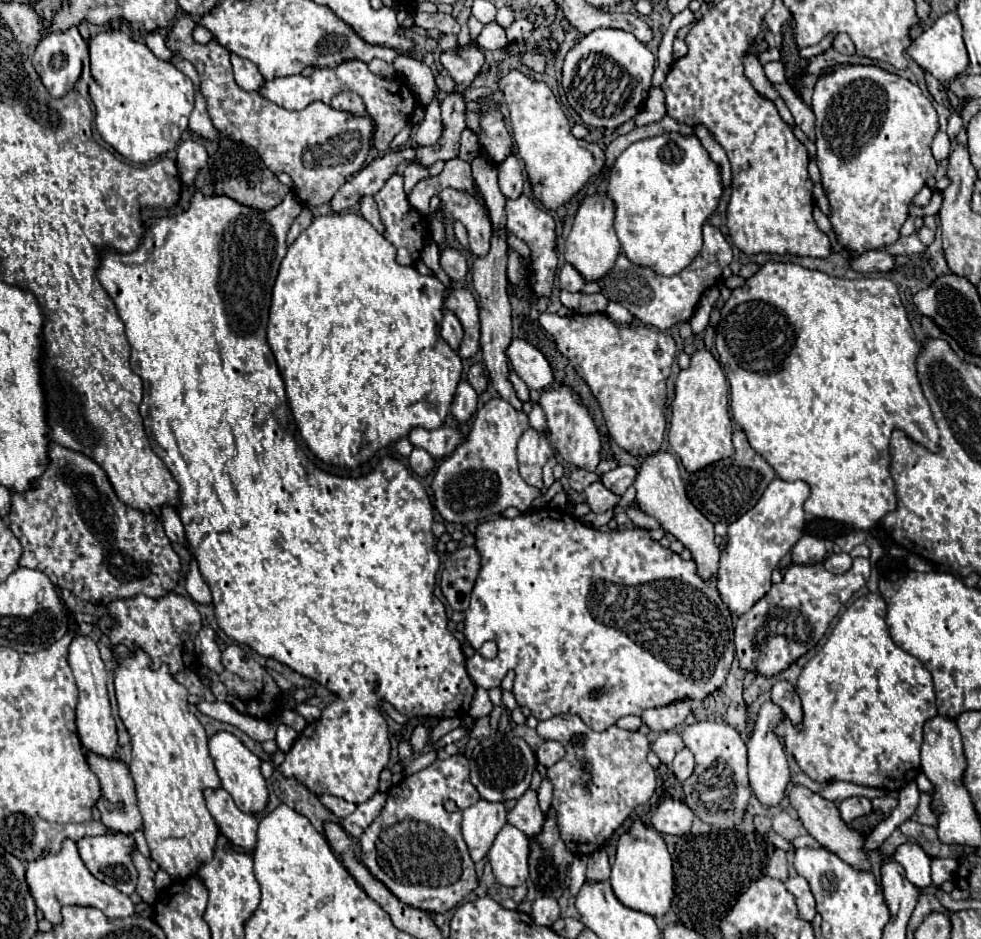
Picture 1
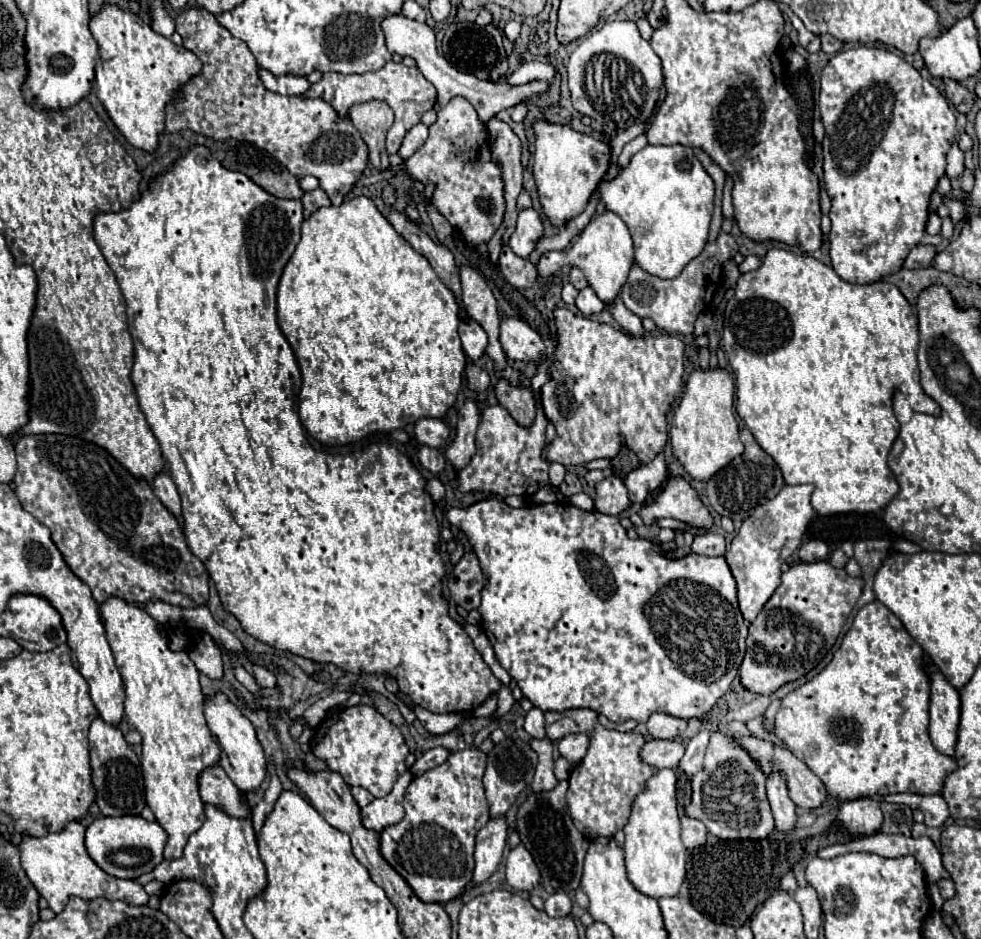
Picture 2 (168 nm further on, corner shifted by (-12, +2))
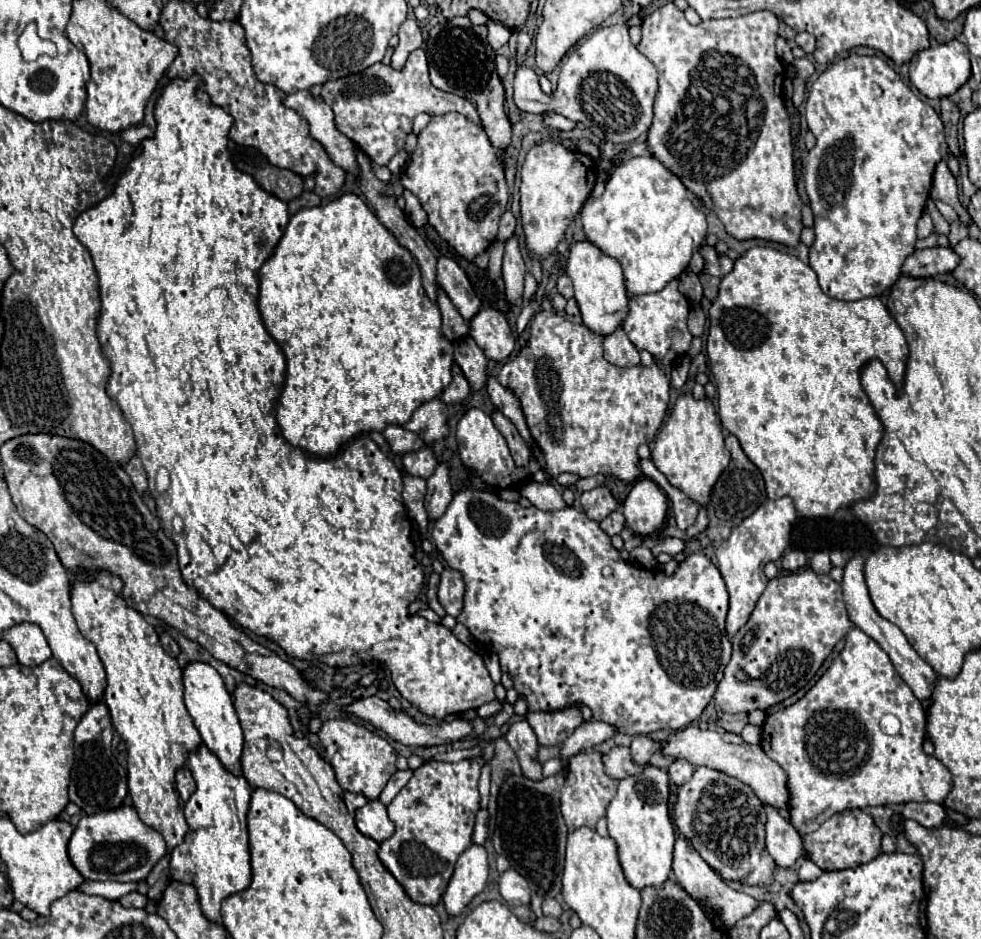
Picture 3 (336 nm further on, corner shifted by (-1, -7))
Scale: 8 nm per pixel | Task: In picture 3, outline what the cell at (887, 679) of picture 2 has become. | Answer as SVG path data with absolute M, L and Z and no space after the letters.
M853 626L845 636L845 648L839 652L827 672L815 682L815 686L795 704L769 714L763 724L761 748L789 776L789 812L791 824L797 828L797 832L815 832L827 820L827 816L851 808L907 802L941 804L951 790L951 772L935 756L923 752L925 724L927 718L921 702L901 680L887 652L871 636Z

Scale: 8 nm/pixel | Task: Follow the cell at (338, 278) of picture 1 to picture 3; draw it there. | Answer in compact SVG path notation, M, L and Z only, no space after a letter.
M343 194L337 200L331 200L325 206L315 208L303 208L295 216L291 216L289 226L281 238L281 242L275 248L275 254L261 266L259 270L259 312L263 318L263 324L267 332L275 338L279 348L283 350L287 358L287 374L285 374L285 386L281 390L279 402L277 402L277 422L293 446L299 446L307 452L319 454L319 456L331 456L339 452L349 440L357 438L359 434L367 432L383 432L389 424L403 426L409 422L413 412L433 398L439 398L441 392L451 384L451 366L453 366L453 344L445 338L441 330L441 312L439 306L427 298L423 284L421 284L421 272L407 248L403 248L393 234L379 222L379 218L369 210L369 206L357 196L357 194Z

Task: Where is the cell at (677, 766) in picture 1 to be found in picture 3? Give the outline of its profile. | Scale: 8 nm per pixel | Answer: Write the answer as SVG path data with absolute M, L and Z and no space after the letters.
M677 758L677 760L673 760L673 764L667 768L669 778L671 778L677 786L681 786L683 782L689 782L691 776L693 776L693 770L695 770L695 766L689 764L685 758Z

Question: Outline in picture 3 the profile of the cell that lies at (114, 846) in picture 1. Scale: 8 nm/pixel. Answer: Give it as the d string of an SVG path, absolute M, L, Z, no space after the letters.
M121 806L119 810L109 810L103 814L83 816L69 840L69 858L87 880L141 882L147 878L147 874L163 854L163 836L151 826L143 824L135 808L129 806Z

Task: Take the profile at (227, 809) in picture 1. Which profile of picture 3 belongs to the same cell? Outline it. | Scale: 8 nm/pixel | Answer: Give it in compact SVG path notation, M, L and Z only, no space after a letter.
M181 768L175 776L175 788L179 792L179 796L187 802L191 798L191 794L195 792L195 780L191 776L191 772L187 768Z

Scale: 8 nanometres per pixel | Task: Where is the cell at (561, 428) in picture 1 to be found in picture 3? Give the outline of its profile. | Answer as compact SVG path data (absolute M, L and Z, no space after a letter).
M539 310L531 318L527 346L521 348L519 356L501 368L497 378L521 400L527 426L545 454L545 472L551 478L557 478L561 472L571 472L581 478L601 472L613 474L623 482L633 482L641 476L637 448L639 444L654 439L665 418L669 402L669 380L657 362L651 366L639 364L633 368L613 366L603 358L603 336L595 334L583 324L565 320L553 310Z

